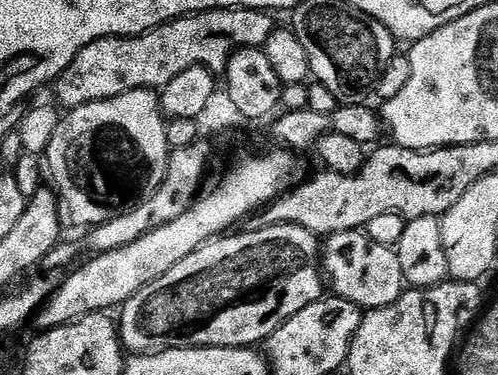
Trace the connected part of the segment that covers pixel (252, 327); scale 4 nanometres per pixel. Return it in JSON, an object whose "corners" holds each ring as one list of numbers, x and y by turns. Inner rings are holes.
{"corners":[[263,225,258,228,252,233,235,231,230,235,207,241,201,247,197,247,193,251,193,255,185,255,185,259,181,259,181,263,177,263,177,267,165,271,165,275,161,275,161,279,141,287,141,291,137,291,137,295,133,295,123,304,117,317,119,339,124,350,128,354,138,355,140,353,161,353,165,349,246,349,255,347,258,346,258,341,259,344,266,342,267,338,273,335,273,331,277,331,277,327,281,327,290,317,297,315,297,311,305,311,305,307,309,307,309,303,321,300,325,296,325,277,321,272,320,238,313,231,296,225]]}

